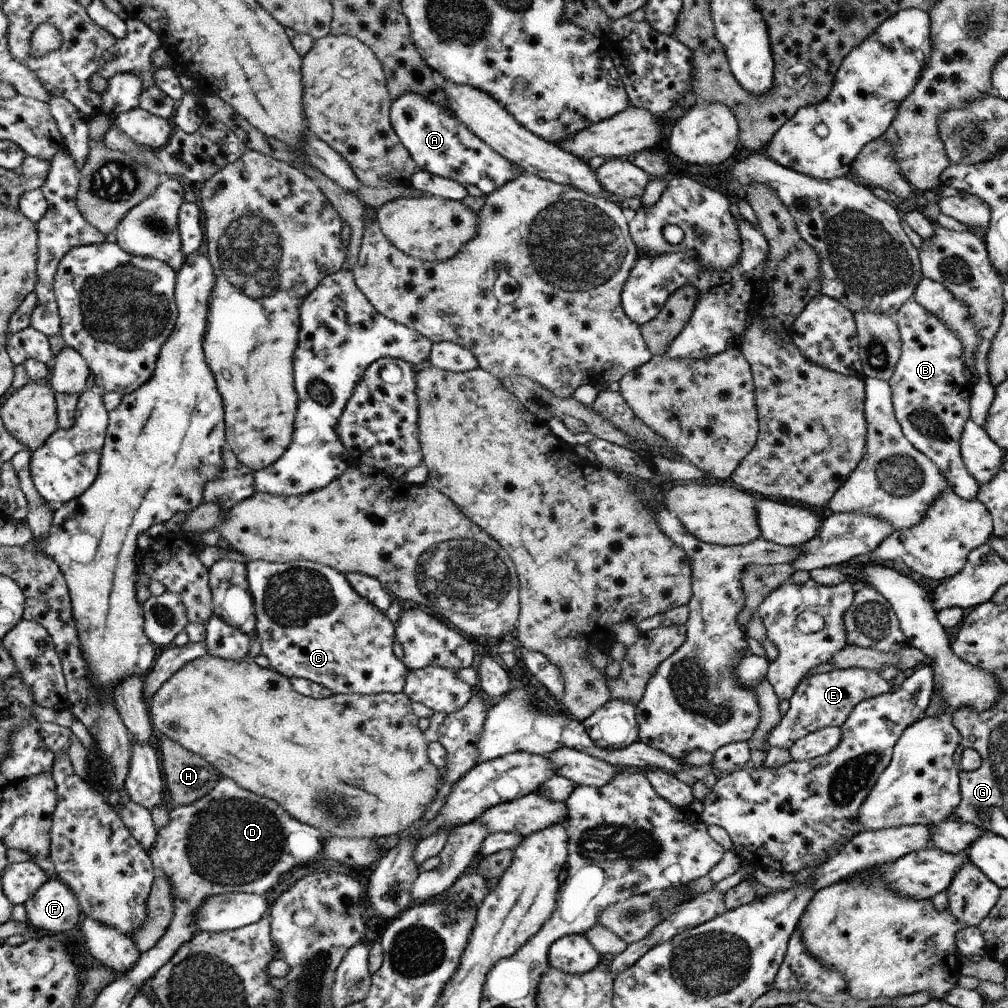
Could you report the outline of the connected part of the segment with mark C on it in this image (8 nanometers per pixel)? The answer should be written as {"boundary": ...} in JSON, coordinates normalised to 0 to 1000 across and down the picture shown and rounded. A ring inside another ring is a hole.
{"boundary":[[[249,557],[245,562],[245,575],[255,611],[254,631],[269,664],[283,672],[302,673],[325,683],[330,688],[373,689],[400,688],[405,663],[390,647],[392,621],[371,599],[352,587],[351,581],[335,564],[311,557],[270,559]]]}

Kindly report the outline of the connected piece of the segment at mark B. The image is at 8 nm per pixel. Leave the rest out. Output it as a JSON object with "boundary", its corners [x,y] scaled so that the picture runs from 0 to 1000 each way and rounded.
{"boundary":[[[902,297],[892,308],[889,310],[887,313],[888,319],[891,321],[892,324],[892,331],[895,337],[895,346],[894,346],[894,353],[891,357],[891,360],[888,364],[887,372],[882,376],[882,381],[884,382],[885,387],[885,398],[889,413],[889,418],[893,421],[895,430],[897,434],[907,442],[913,449],[916,449],[918,452],[921,452],[931,465],[933,469],[938,474],[938,477],[944,482],[943,486],[955,496],[964,497],[965,495],[969,494],[971,490],[971,480],[966,477],[966,474],[959,468],[957,461],[955,460],[953,454],[953,434],[955,431],[955,424],[957,420],[963,416],[962,414],[962,399],[963,399],[963,392],[965,389],[965,384],[967,381],[959,374],[959,364],[957,361],[957,354],[956,354],[956,343],[954,339],[951,337],[949,332],[938,323],[938,319],[932,316],[929,313],[925,312],[925,310],[921,310],[920,307],[917,307],[908,297]]]}

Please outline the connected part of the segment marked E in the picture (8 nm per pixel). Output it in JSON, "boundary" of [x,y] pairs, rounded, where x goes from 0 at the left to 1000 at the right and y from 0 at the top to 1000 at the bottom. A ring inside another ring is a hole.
{"boundary":[[[826,664],[819,669],[810,669],[798,673],[783,693],[784,703],[777,709],[776,715],[761,732],[765,741],[784,743],[793,733],[818,721],[835,721],[844,705],[857,694],[871,691],[883,686],[880,678],[871,666],[864,664]]]}

